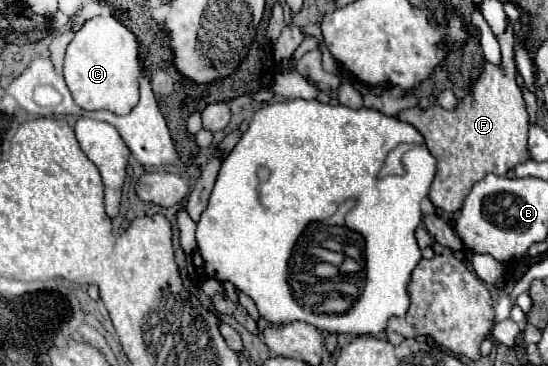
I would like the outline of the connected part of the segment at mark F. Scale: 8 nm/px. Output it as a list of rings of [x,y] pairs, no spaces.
[[[512,25],[506,33],[498,37],[502,47],[502,67],[484,63],[484,71],[472,87],[472,93],[458,103],[454,111],[442,107],[430,107],[422,111],[420,107],[404,109],[396,117],[410,123],[420,131],[432,157],[438,159],[438,171],[430,189],[430,201],[434,207],[448,215],[454,215],[468,195],[468,187],[480,181],[484,175],[506,175],[516,165],[530,159],[528,155],[528,113],[524,107],[522,91],[516,85],[516,61],[514,61],[514,41]]]

